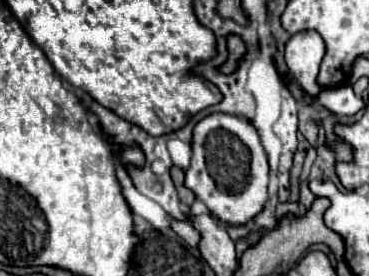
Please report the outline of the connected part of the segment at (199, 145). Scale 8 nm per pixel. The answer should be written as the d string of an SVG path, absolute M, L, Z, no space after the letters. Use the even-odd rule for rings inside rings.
M212 113L200 119L192 133L192 161L186 169L186 187L206 203L212 215L242 225L256 217L268 197L268 157L258 129L238 115Z

